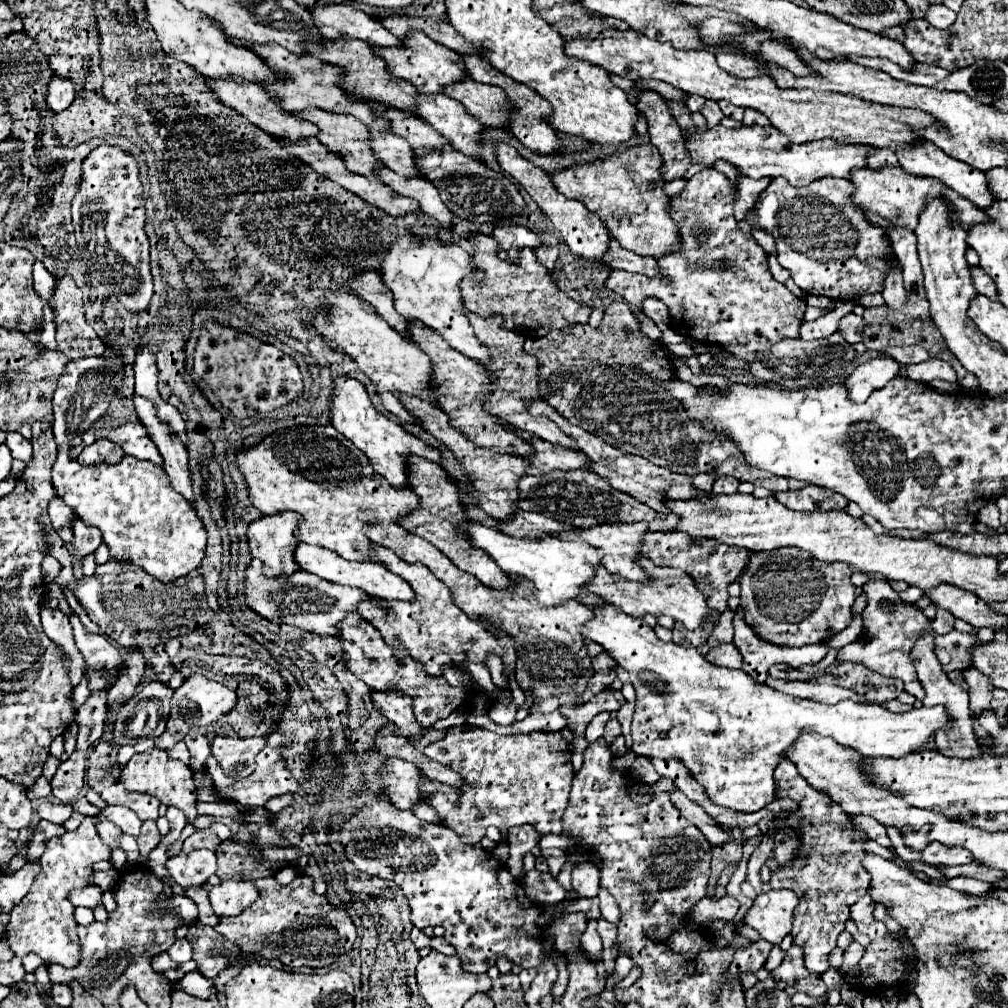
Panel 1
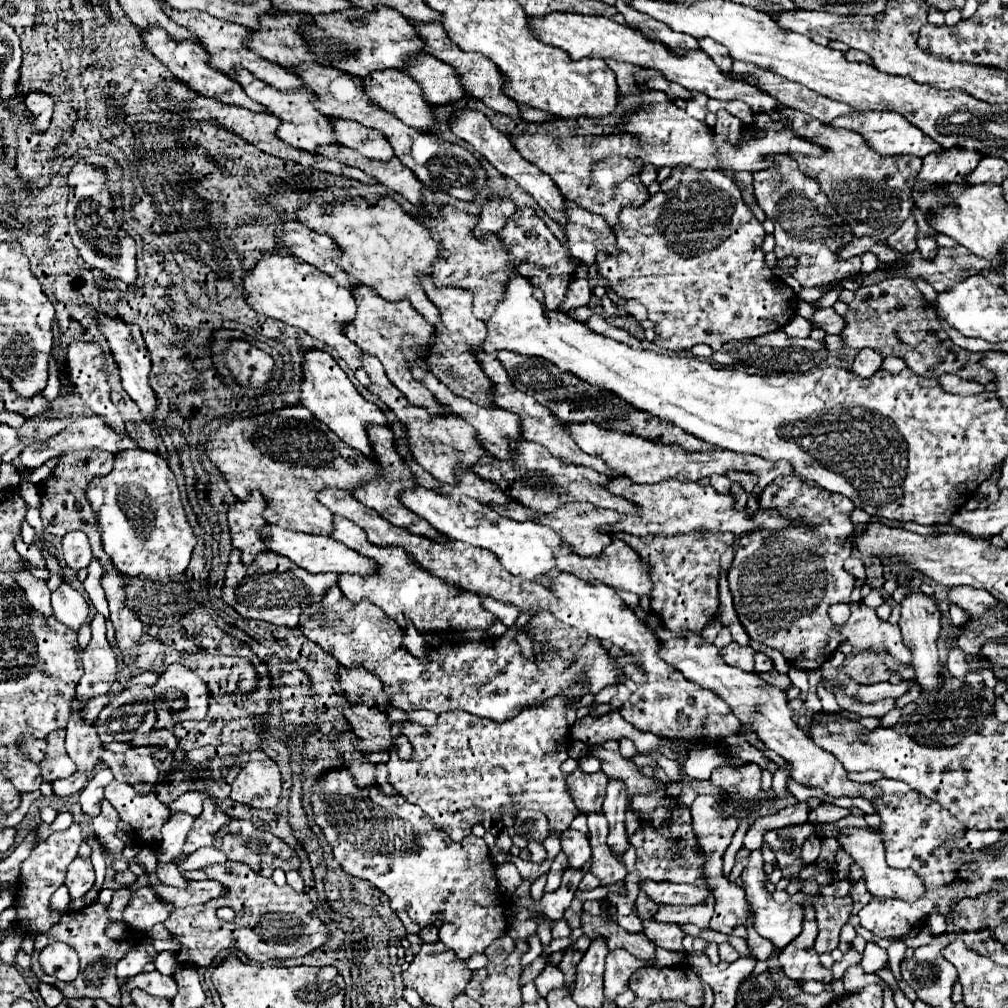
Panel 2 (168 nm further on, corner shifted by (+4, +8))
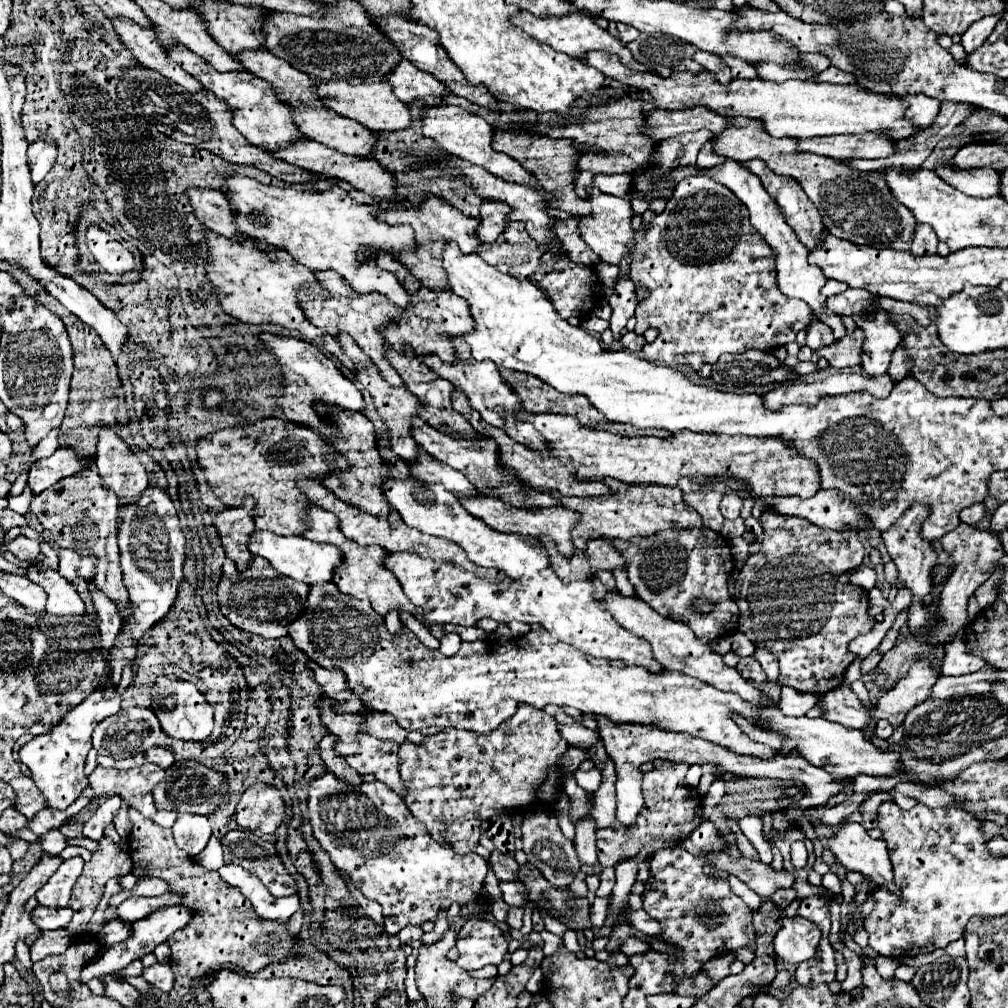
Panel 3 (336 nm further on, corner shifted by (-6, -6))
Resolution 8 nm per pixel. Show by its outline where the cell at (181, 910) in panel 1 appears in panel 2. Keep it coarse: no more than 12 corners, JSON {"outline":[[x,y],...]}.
{"outline":[[151,885],[133,893],[125,921],[151,931],[165,921],[173,903],[163,901]]}

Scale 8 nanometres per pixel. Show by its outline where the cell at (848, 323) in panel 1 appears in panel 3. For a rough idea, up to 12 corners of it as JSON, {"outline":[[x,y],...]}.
{"outline":[[815,321],[807,329],[807,345],[817,351],[831,345],[833,331]]}

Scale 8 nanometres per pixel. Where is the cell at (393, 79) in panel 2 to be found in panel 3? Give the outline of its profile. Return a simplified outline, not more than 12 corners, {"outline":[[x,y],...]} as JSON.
{"outline":[[315,77],[319,99],[371,131],[401,131],[407,105],[383,81]]}

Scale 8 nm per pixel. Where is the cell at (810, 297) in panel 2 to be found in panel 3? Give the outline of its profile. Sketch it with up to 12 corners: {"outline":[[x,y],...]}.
{"outline":[[859,289],[829,297],[865,333],[861,367],[883,375],[901,333],[879,299]]}

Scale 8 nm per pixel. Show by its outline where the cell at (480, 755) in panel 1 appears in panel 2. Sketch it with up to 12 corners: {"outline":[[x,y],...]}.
{"outline":[[571,701],[497,723],[393,725],[389,783],[453,841],[485,813],[577,815],[561,763]]}

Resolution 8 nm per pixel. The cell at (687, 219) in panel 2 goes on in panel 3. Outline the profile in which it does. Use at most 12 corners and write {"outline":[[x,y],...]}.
{"outline":[[701,175],[631,229],[589,187],[581,237],[651,295],[645,359],[699,371],[787,345],[811,307],[779,291],[747,207]]}

